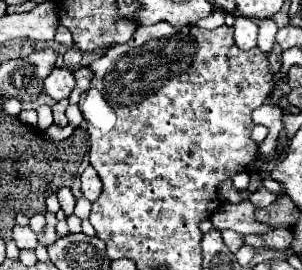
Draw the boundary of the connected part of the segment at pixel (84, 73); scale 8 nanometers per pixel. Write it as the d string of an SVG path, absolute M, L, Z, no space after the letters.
M80 67L74 71L74 77L76 77L76 87L74 91L70 93L70 103L78 103L78 97L90 87L90 81L92 81L92 71L88 67Z

